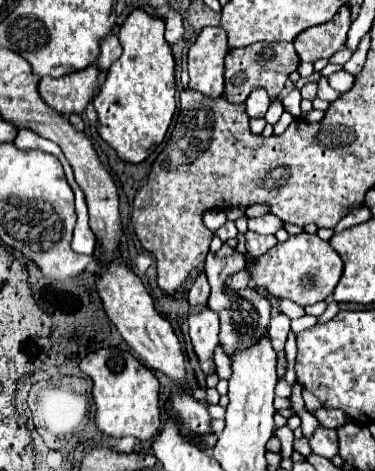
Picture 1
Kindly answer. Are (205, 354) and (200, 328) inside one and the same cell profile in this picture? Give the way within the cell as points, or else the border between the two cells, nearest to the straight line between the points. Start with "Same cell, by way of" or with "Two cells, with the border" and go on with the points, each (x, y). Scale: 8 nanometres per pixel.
Same cell, by way of (208, 340)

